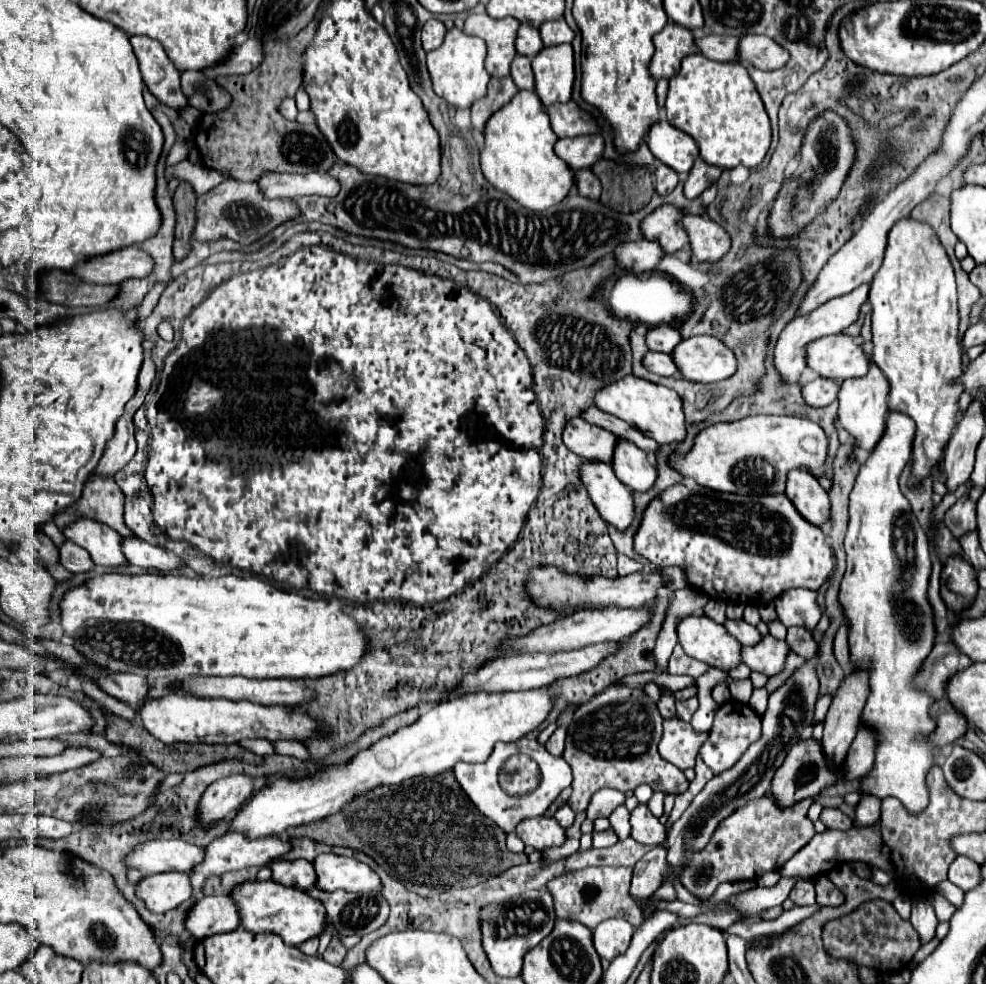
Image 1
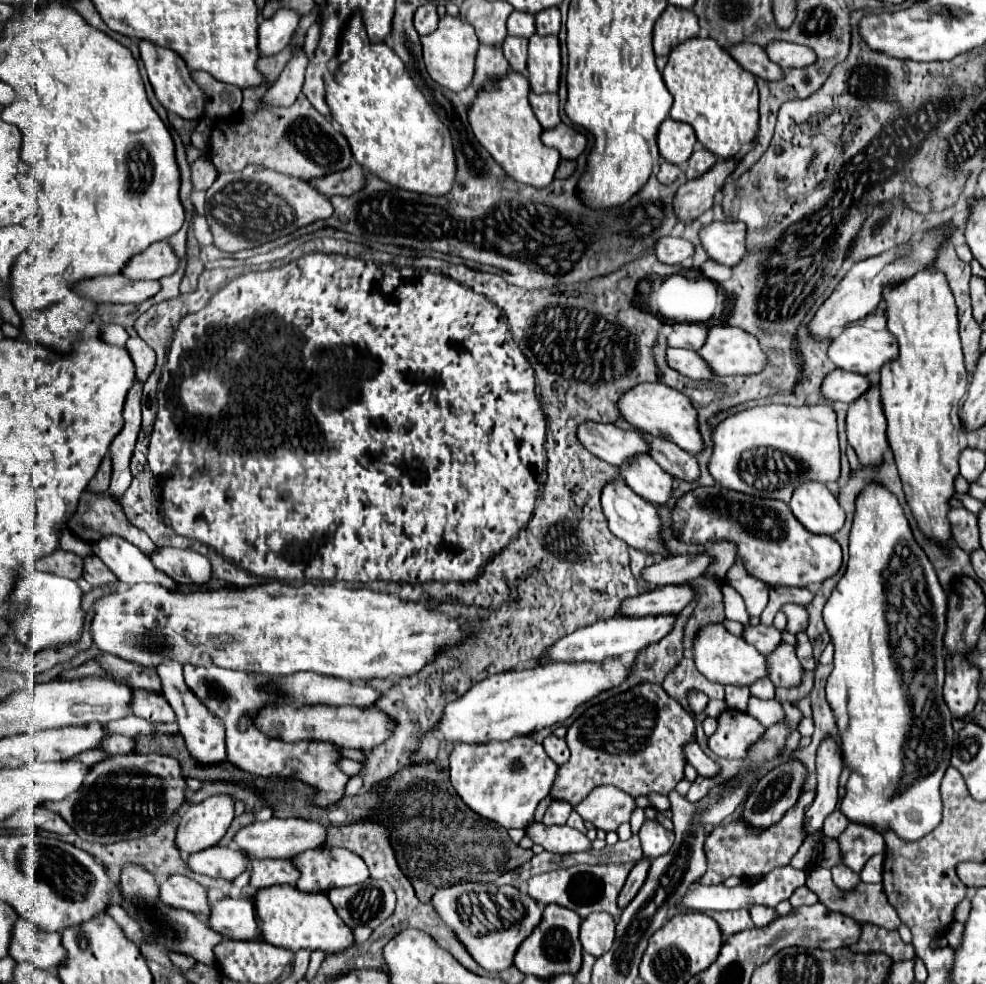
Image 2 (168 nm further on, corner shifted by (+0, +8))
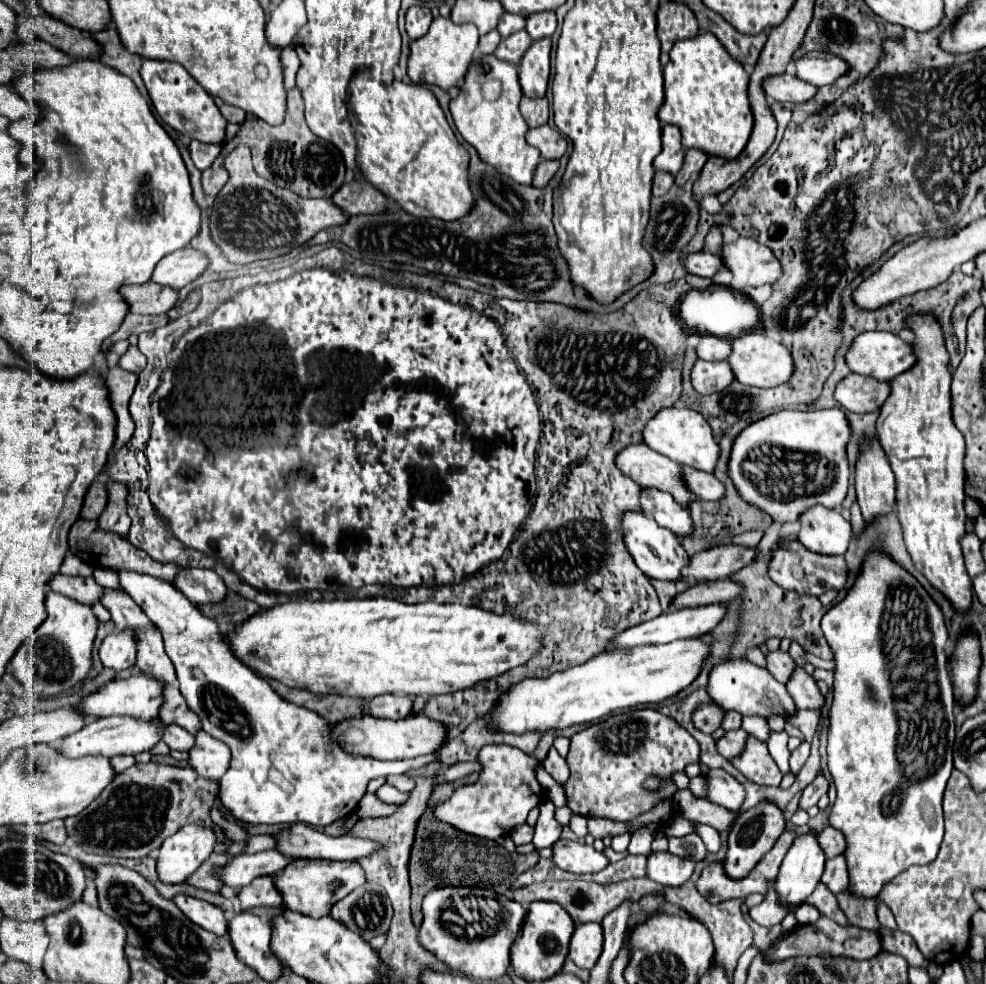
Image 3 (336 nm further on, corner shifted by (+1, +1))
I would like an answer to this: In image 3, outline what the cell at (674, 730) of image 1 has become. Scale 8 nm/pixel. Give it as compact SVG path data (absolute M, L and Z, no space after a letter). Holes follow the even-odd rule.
M706 770L706 776L708 776L708 800L732 812L738 812L746 798L744 786L724 770Z

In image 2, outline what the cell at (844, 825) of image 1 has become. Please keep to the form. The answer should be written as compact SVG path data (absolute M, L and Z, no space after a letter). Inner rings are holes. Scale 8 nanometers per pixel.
M835 809L823 823L823 831L825 831L825 837L831 837L831 839L837 839L841 835L841 831L849 825L849 819L839 811Z

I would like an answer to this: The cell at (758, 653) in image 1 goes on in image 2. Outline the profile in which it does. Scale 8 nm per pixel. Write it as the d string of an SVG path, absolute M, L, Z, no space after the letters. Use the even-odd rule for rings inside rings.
M781 641L781 645L777 645L777 649L773 649L773 653L765 657L765 661L769 665L769 679L775 687L799 685L803 667L795 655L793 645Z

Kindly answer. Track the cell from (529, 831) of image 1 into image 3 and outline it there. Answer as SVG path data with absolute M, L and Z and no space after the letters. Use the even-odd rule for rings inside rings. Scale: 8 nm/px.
M558 840L554 844L554 862L562 870L574 874L594 874L610 864L610 860L602 852L596 852L594 846L572 840Z

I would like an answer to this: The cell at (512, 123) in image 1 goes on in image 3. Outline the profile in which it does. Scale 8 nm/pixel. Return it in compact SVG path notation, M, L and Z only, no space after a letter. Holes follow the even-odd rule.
M474 56L456 100L450 100L450 112L460 136L478 150L478 156L486 164L492 164L498 172L504 172L518 184L530 184L540 162L540 152L526 144L524 136L528 132L528 124L518 110L520 98L522 88L518 84L518 70L514 64L508 64L496 56L484 56L484 60L480 60L480 56ZM486 78L498 78L502 82L500 98L486 100L482 96L482 82Z

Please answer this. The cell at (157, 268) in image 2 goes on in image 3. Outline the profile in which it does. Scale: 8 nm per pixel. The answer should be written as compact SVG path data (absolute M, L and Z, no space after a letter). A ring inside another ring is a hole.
M186 246L184 250L172 252L158 262L152 280L158 284L170 284L174 288L184 288L194 282L208 268L210 260L204 252Z

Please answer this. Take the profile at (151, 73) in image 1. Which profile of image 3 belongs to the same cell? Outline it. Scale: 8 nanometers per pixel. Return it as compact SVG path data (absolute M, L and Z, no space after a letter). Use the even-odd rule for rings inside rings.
M144 60L140 76L144 86L150 94L150 100L158 112L158 116L176 132L184 132L182 120L192 120L198 124L198 132L190 134L204 144L224 144L226 138L226 120L216 108L212 96L176 62L162 62L162 60Z

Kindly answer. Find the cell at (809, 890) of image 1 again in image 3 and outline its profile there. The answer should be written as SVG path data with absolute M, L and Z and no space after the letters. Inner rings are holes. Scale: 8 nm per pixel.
M802 904L796 908L796 918L800 924L814 924L820 918L820 912L816 908L812 908L810 904Z

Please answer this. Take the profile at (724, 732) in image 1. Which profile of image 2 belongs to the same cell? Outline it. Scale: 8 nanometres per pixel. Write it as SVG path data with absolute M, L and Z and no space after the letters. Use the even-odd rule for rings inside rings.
M725 709L717 719L717 731L709 737L709 749L723 759L743 759L751 741L757 741L765 727L749 713Z

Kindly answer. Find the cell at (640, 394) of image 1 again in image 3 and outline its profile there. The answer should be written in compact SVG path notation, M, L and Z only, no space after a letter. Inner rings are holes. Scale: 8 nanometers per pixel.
M664 408L664 410L660 410L646 424L644 442L652 450L668 456L670 460L674 460L682 466L704 470L704 472L714 472L716 462L720 458L720 446L718 446L716 438L712 436L710 424L704 420L702 414L688 410L688 408Z

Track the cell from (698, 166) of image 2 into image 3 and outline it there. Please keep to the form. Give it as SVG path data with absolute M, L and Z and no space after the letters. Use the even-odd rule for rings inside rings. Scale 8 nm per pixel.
M686 150L684 154L684 164L680 168L680 172L674 176L674 184L676 186L682 186L686 184L690 178L696 178L702 170L702 166L706 164L708 160L708 154L706 152L700 152L700 150Z

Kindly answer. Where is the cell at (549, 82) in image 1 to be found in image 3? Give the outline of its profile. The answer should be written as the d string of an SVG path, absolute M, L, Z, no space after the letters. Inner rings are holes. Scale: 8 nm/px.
M550 38L532 42L520 62L520 86L524 96L538 98L546 94L548 78L550 78Z

